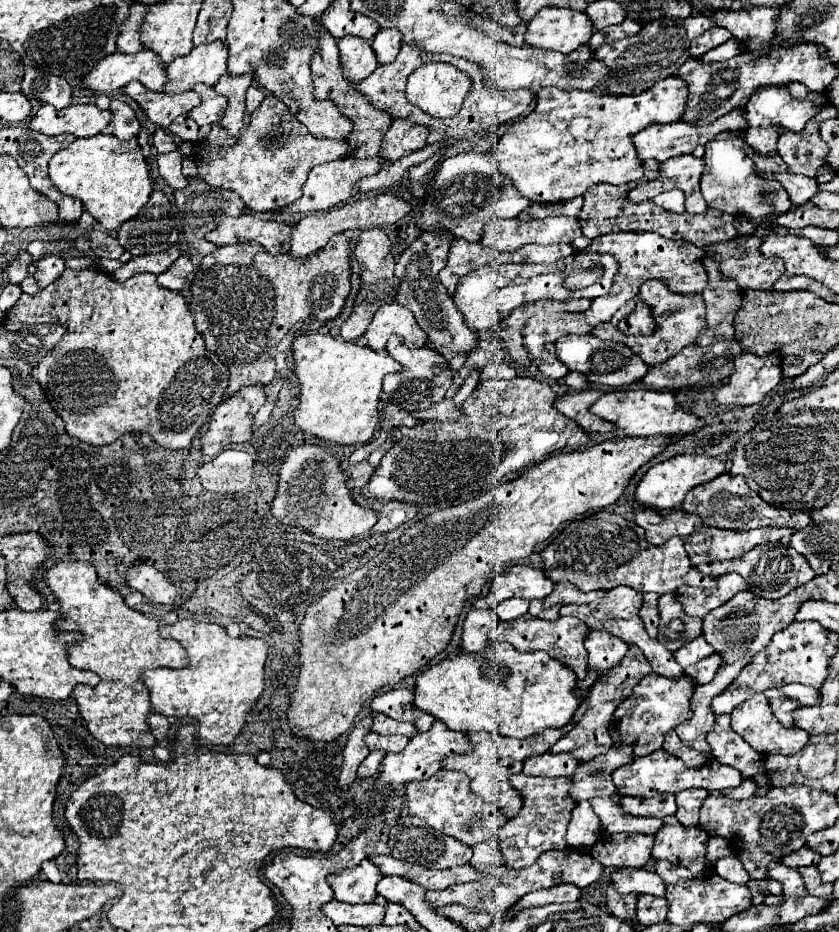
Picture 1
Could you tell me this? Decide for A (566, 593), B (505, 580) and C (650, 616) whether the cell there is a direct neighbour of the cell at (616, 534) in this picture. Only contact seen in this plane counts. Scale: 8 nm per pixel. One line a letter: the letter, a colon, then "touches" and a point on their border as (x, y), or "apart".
A: touches (578, 587)
B: touches (547, 576)
C: touches (652, 592)

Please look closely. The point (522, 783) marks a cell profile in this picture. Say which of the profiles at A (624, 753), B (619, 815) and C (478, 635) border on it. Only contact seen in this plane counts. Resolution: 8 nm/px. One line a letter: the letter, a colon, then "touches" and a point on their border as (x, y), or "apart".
A: touches (570, 789)
B: apart
C: apart

